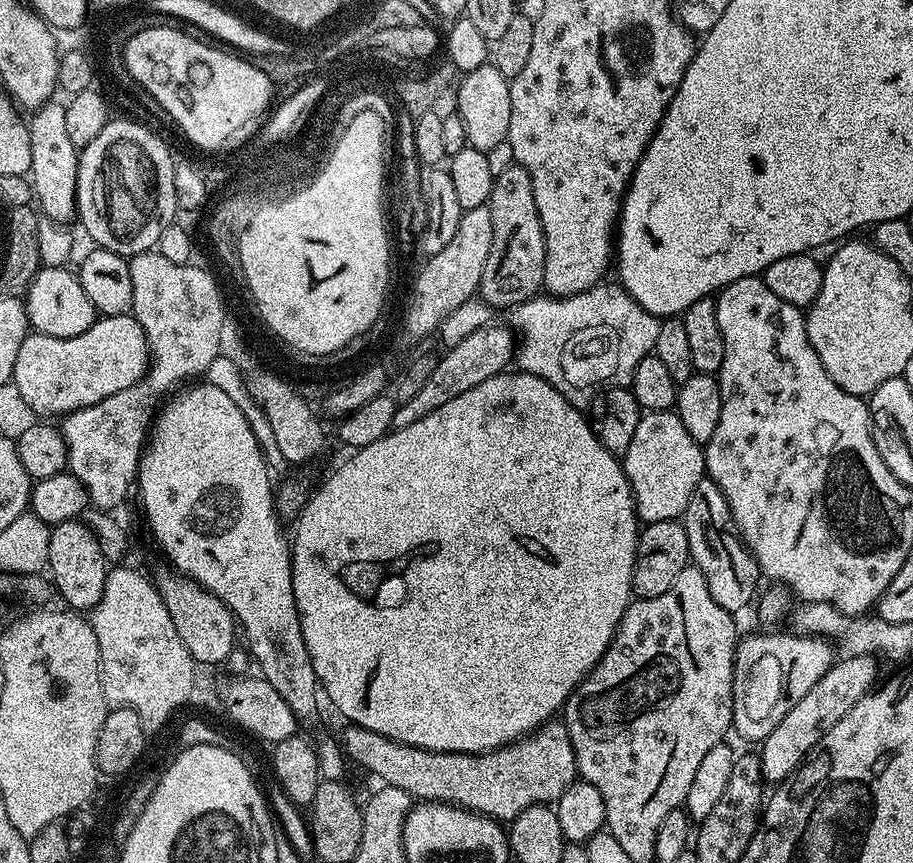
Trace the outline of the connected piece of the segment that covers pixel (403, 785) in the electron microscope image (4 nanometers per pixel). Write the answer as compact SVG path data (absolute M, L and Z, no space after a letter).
M553 718L547 724L541 724L535 732L523 736L521 740L516 740L512 744L507 744L505 748L499 748L493 752L480 752L475 756L474 754L466 754L465 752L435 752L434 750L426 750L418 746L410 746L402 742L394 742L390 738L386 738L382 734L374 734L374 730L366 730L365 728L357 728L355 726L348 726L344 732L344 740L342 739L342 747L344 755L349 761L352 760L356 764L361 764L368 772L373 772L377 776L378 781L383 782L390 787L398 787L399 790L404 790L413 798L420 802L435 802L437 804L454 804L458 808L467 808L469 812L476 812L479 816L488 816L491 820L497 822L511 822L515 816L522 814L524 810L535 804L551 805L553 802L560 799L571 784L575 784L578 779L576 771L576 755L574 754L574 746L570 742L570 734L567 726L559 719Z

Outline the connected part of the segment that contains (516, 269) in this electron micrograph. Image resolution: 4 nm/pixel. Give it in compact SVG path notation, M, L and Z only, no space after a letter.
M515 162L502 170L502 174L495 176L492 181L492 193L487 205L494 238L490 242L490 258L486 258L486 270L482 270L478 296L489 309L511 310L531 300L544 288L544 231L538 218L538 206L534 206L534 186L528 171Z

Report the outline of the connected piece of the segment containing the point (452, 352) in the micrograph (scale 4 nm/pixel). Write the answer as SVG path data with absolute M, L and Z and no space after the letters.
M492 322L487 328L479 328L474 330L474 334L466 334L462 342L451 345L447 351L444 357L439 357L435 361L433 373L427 379L426 386L411 398L410 402L397 407L392 423L393 428L410 426L410 422L418 422L426 418L426 414L438 410L438 406L446 406L450 398L458 398L458 394L466 394L466 390L478 386L478 382L486 382L486 378L505 371L511 365L508 363L511 360L513 363L517 355L518 337L511 327L503 328L502 325Z

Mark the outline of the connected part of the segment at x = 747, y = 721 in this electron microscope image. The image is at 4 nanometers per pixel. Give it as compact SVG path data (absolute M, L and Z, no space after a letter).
M764 630L768 632L756 632L753 636L748 636L739 641L736 645L736 653L734 654L734 682L732 683L732 727L733 733L737 732L744 740L756 740L762 742L770 734L770 730L774 730L774 726L778 726L778 722L782 722L782 718L786 718L786 714L790 714L790 710L794 710L801 698L806 698L806 693L814 687L814 682L818 682L818 678L822 678L822 674L826 674L826 670L830 670L834 663L834 648L832 648L827 639L823 636L806 636L803 634L791 634L787 636L784 632L772 632L776 630Z

